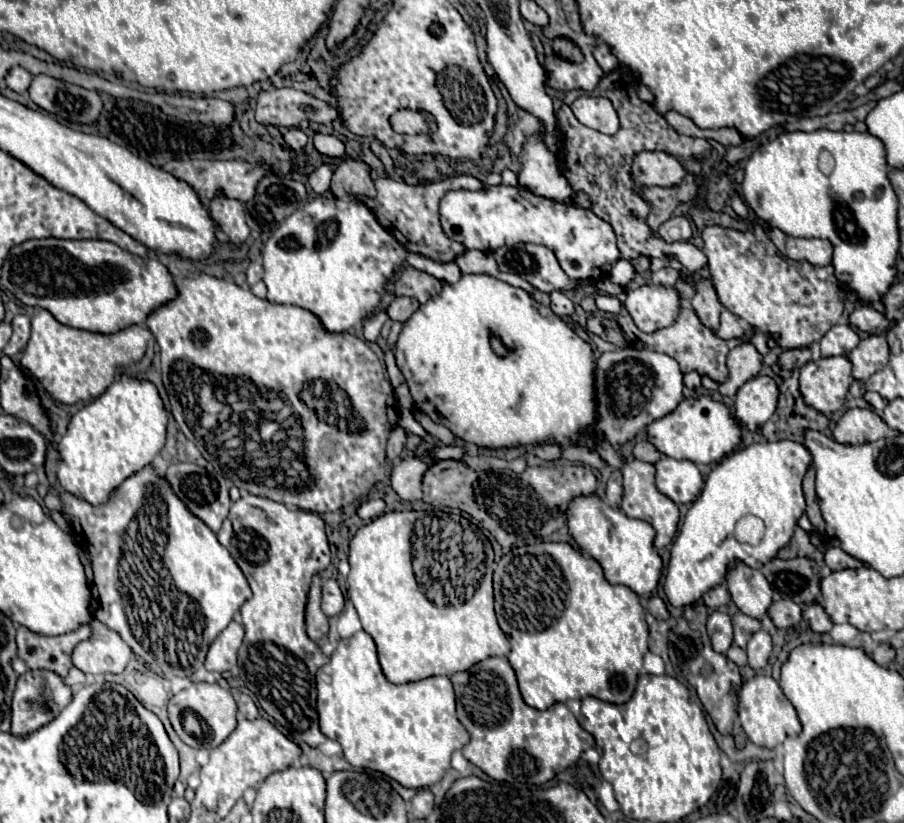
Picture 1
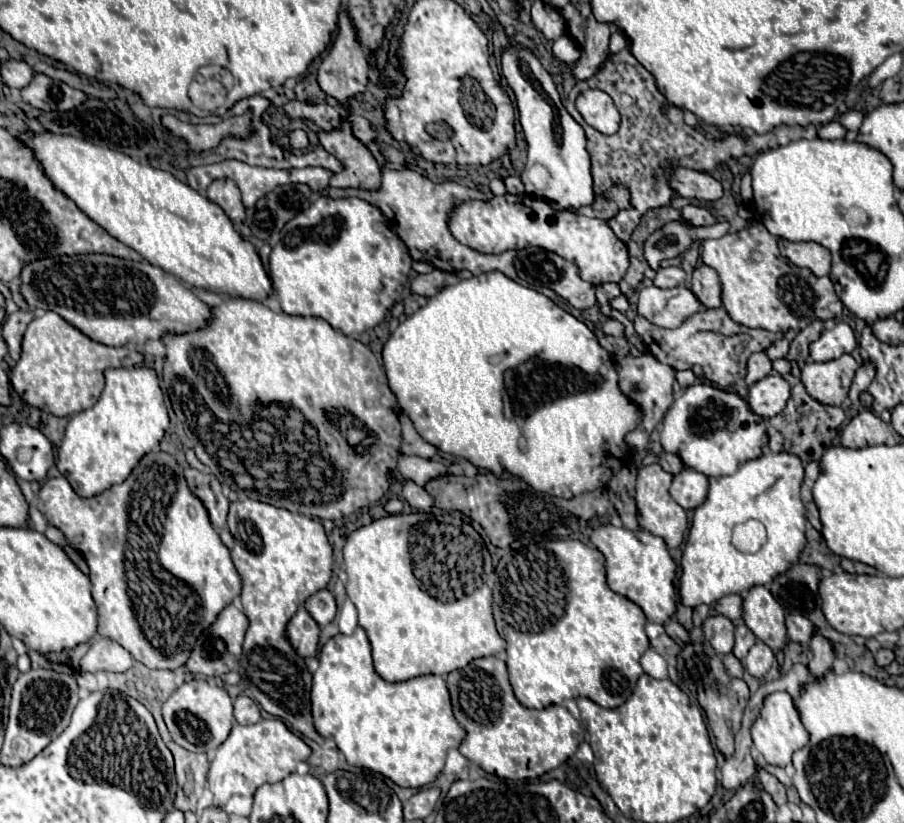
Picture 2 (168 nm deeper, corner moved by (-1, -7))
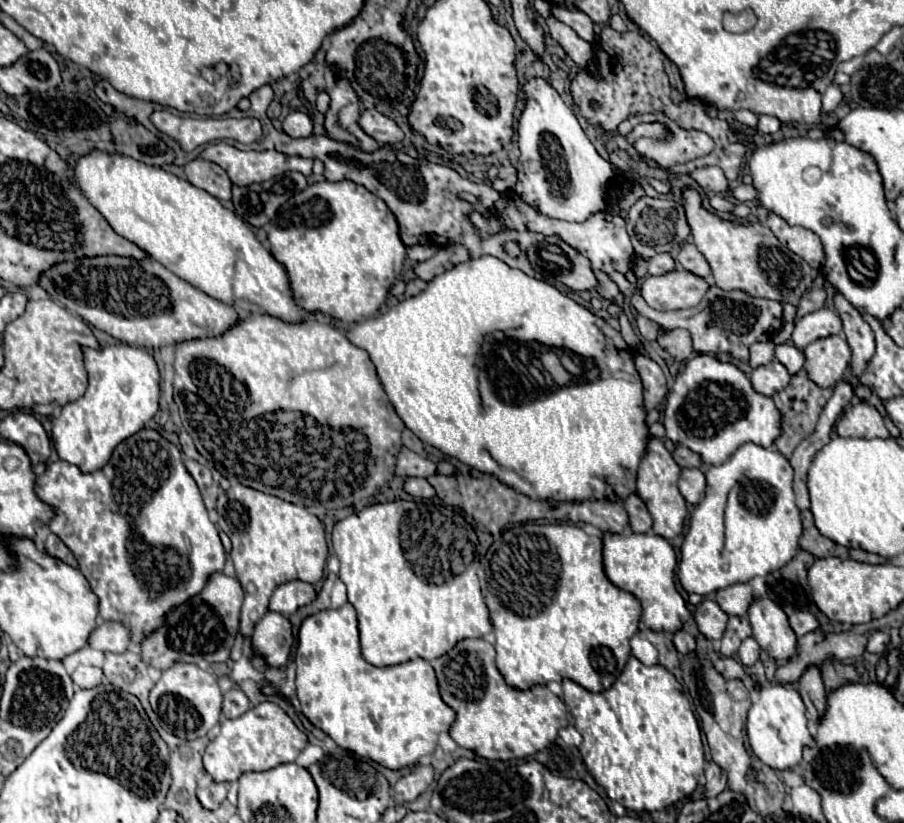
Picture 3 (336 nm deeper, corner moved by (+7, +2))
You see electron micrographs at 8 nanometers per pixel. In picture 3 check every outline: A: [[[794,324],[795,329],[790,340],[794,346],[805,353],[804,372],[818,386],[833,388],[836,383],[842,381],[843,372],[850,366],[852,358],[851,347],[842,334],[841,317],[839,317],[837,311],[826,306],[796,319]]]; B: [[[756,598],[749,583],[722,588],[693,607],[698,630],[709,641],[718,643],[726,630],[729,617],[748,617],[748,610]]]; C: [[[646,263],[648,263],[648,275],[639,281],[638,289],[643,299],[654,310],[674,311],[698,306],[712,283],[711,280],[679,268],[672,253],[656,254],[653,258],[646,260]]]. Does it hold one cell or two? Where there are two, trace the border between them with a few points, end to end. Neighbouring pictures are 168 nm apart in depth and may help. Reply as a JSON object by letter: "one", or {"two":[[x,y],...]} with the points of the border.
{"A":{"two":[[841,334],[835,333],[819,337],[808,343],[801,350]]},"B":{"two":[[712,597],[720,607],[729,616]]},"C":{"two":[[678,267],[659,275],[648,275]]}}

